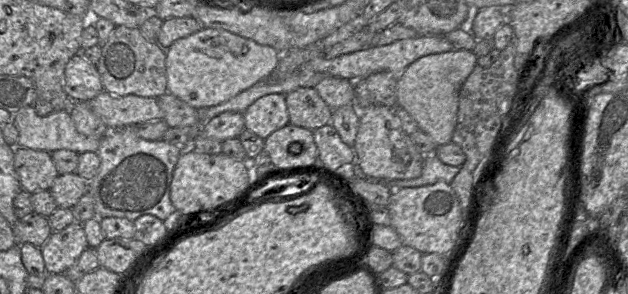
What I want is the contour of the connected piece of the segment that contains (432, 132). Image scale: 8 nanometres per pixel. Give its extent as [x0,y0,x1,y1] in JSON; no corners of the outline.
[396,49,477,146]

